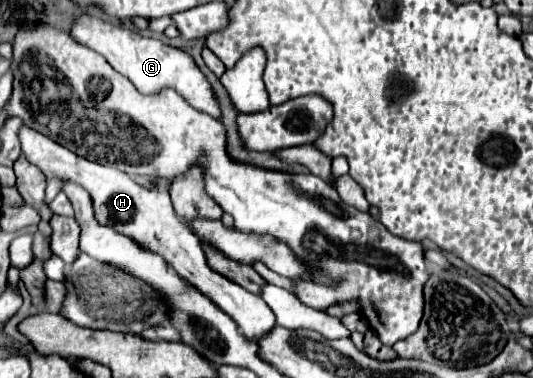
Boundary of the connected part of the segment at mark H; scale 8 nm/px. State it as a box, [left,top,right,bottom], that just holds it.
[18,126,276,338]

